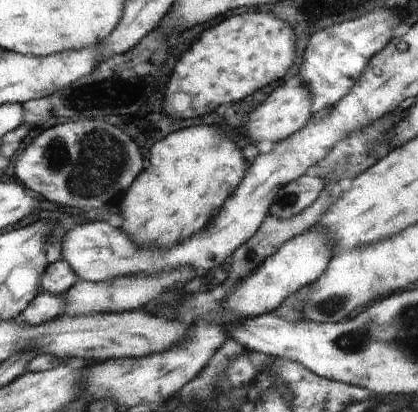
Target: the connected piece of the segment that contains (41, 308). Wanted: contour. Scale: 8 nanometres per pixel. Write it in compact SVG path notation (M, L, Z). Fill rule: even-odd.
M40 291L34 301L16 319L26 328L40 326L57 318L63 305L65 305L64 295L56 296L49 294L48 291Z

